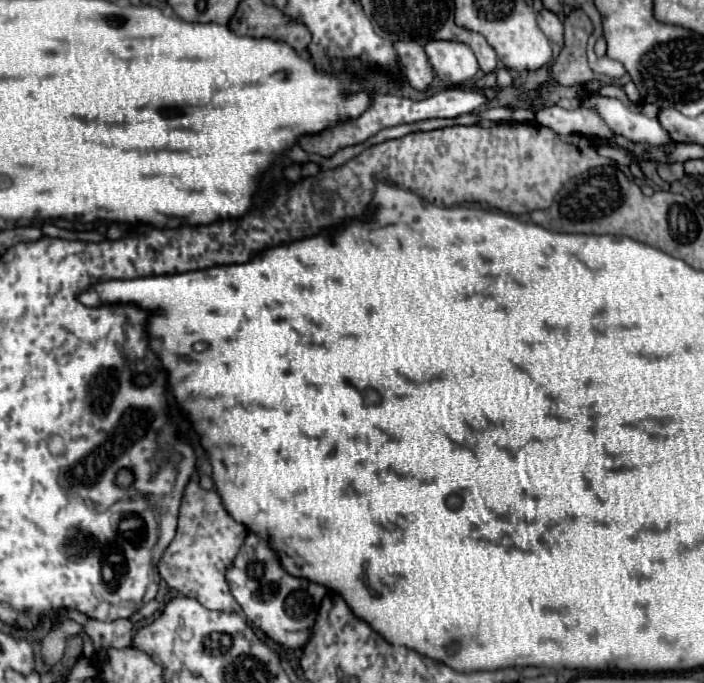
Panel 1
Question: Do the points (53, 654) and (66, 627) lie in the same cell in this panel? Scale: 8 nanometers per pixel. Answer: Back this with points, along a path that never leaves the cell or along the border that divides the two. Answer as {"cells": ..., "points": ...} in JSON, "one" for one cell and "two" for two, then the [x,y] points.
{"cells":"one","points":[[55,639]]}

